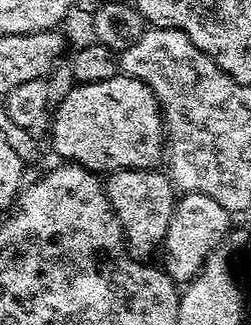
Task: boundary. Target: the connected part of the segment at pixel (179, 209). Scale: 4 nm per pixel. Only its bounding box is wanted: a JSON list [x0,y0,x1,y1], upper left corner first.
[163,192,231,282]

